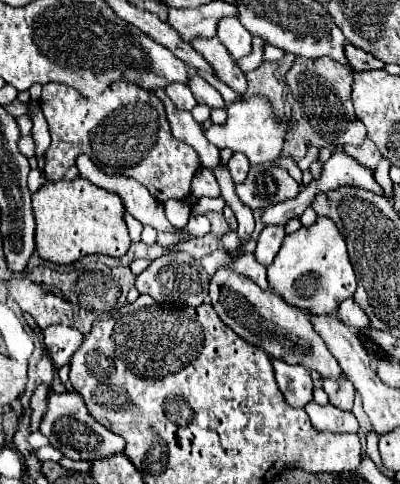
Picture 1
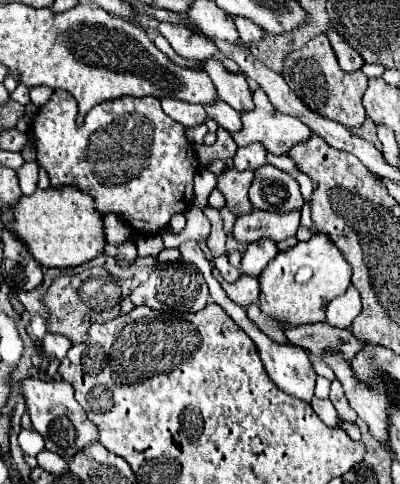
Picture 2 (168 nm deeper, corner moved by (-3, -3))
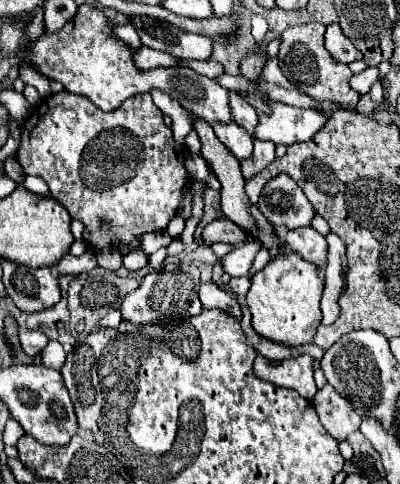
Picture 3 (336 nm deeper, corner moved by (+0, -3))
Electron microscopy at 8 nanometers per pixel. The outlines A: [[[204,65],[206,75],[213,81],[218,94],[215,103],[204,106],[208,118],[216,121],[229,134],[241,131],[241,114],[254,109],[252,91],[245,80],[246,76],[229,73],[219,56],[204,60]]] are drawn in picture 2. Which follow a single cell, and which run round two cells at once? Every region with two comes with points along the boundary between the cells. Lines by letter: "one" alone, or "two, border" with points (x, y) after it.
A: two, border (218, 98), (232, 106), (240, 114)

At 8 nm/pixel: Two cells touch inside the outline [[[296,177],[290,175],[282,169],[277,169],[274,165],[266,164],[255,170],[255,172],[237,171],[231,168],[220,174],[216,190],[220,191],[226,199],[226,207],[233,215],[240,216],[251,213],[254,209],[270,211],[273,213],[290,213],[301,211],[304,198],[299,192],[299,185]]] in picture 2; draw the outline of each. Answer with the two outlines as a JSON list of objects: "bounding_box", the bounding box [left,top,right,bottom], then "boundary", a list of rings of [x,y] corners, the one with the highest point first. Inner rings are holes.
[{"bounding_box":[248,164,304,214],"boundary":[[[271,164],[263,165],[254,173],[248,191],[254,209],[281,214],[302,210],[304,198],[295,176]]]},{"bounding_box":[216,168,254,216],"boundary":[[[234,168],[220,174],[216,190],[225,197],[226,207],[233,215],[240,216],[254,211],[248,196],[254,176],[251,170],[237,171]]]}]

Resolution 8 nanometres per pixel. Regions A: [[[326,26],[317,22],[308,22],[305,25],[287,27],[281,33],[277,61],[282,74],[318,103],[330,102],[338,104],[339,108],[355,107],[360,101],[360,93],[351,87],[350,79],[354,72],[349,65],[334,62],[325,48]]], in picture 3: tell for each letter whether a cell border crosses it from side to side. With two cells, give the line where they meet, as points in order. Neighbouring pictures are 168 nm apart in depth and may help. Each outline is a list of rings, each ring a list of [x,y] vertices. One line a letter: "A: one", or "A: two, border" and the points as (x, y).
A: one

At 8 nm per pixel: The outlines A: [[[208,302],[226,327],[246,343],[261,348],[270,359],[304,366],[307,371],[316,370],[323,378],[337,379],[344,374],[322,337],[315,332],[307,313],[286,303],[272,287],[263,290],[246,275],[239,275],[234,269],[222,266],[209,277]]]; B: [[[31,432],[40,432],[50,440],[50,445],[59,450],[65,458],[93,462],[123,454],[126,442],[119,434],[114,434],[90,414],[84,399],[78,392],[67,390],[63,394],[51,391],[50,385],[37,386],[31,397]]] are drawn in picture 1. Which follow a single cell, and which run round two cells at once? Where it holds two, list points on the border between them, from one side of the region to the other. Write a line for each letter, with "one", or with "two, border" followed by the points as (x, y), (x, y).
A: one
B: two, border (50, 390), (46, 396), (46, 407), (40, 418), (39, 428)

